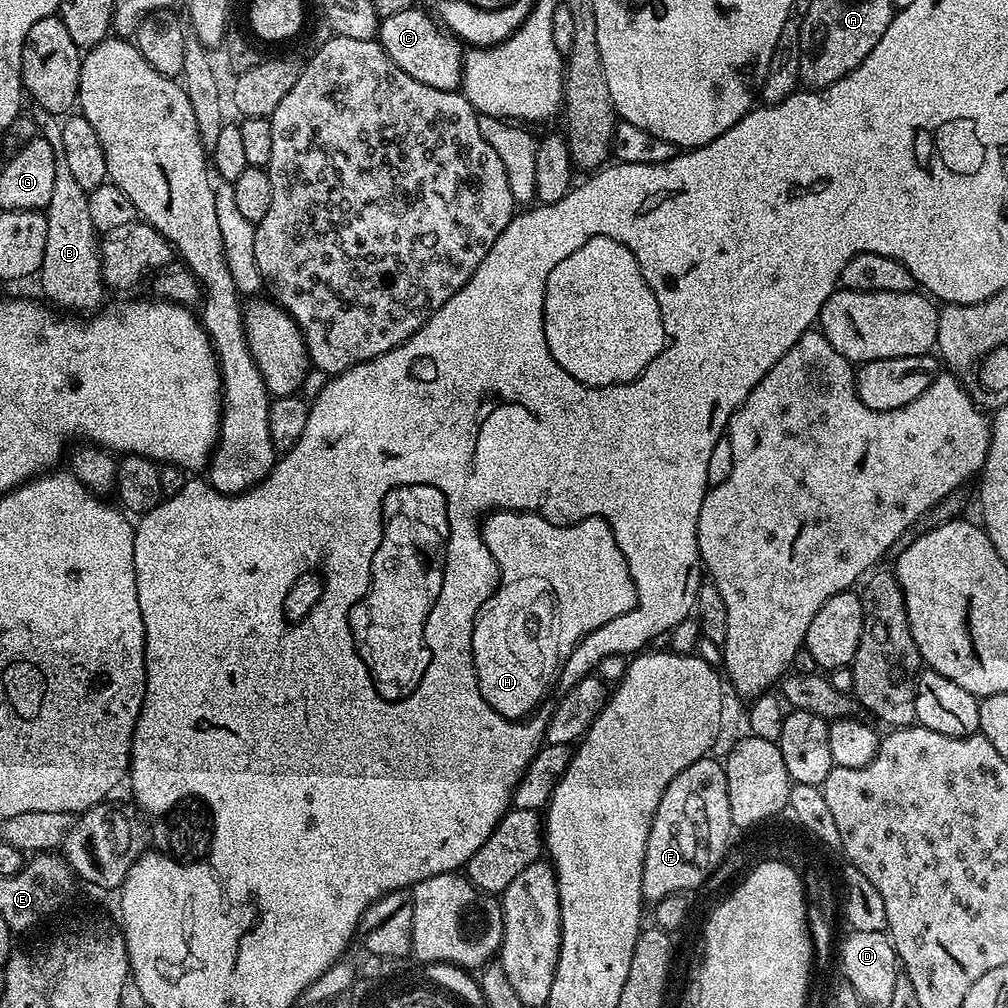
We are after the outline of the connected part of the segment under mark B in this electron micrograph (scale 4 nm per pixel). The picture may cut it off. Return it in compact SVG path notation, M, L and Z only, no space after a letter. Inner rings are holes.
M62 154L55 158L53 193L44 213L47 218L46 247L38 281L45 296L61 309L97 311L105 303L106 293L101 274L98 233L91 221L88 193L72 177Z

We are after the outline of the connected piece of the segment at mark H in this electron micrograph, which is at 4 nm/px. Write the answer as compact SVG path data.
M493 510L483 517L480 537L500 567L500 585L478 610L472 635L472 657L482 698L507 720L522 720L541 707L552 683L560 680L566 658L586 634L614 622L636 607L636 587L630 566L614 538L612 528L600 516L577 524L552 524L536 512Z

